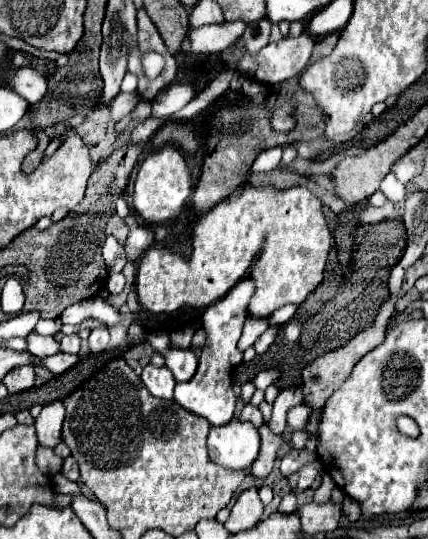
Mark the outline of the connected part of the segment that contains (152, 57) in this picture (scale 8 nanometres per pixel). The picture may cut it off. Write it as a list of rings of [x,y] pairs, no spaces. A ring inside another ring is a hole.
[[[146,52],[140,56],[142,60],[142,68],[144,68],[144,76],[148,76],[148,80],[154,80],[162,70],[164,70],[164,58],[160,54],[152,54]]]

